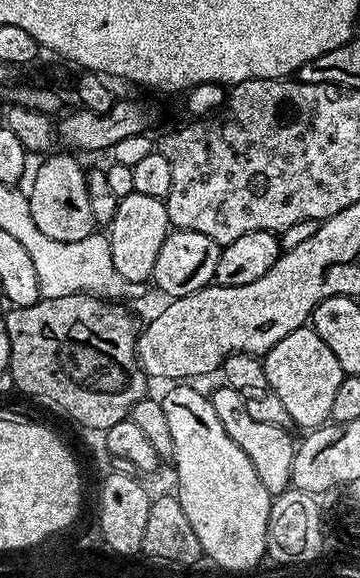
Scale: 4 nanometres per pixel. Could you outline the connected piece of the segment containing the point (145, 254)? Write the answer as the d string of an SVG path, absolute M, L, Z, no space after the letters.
M135 192L120 198L113 222L107 226L111 256L116 270L123 275L124 279L133 283L148 282L153 276L159 247L163 247L163 239L167 239L169 232L171 232L169 216L162 198L139 195Z

